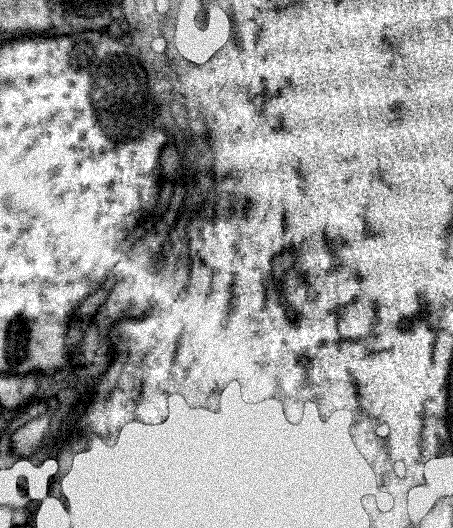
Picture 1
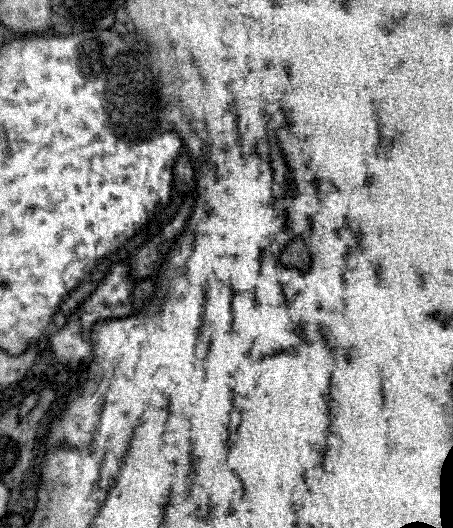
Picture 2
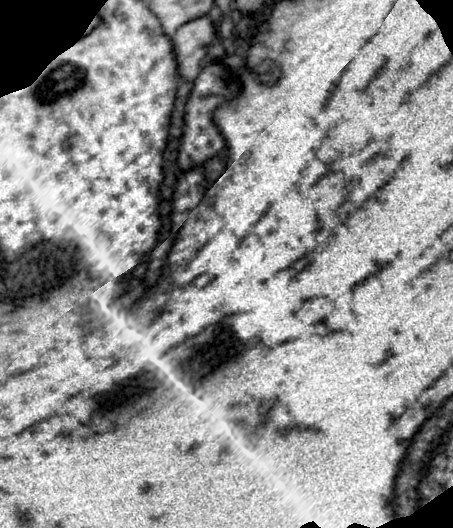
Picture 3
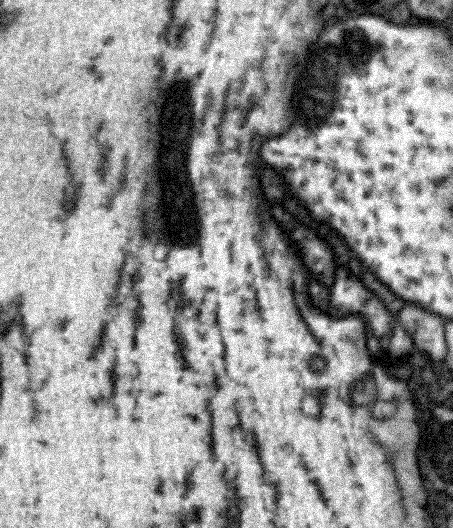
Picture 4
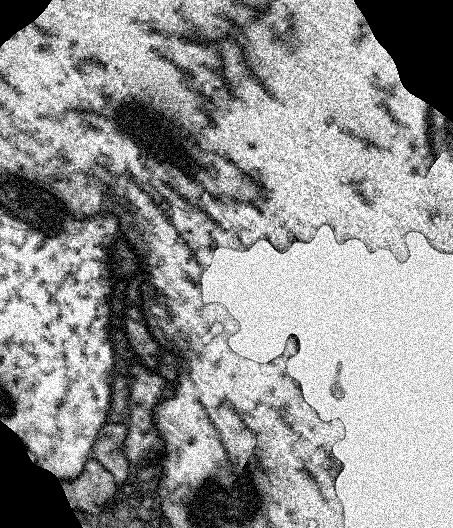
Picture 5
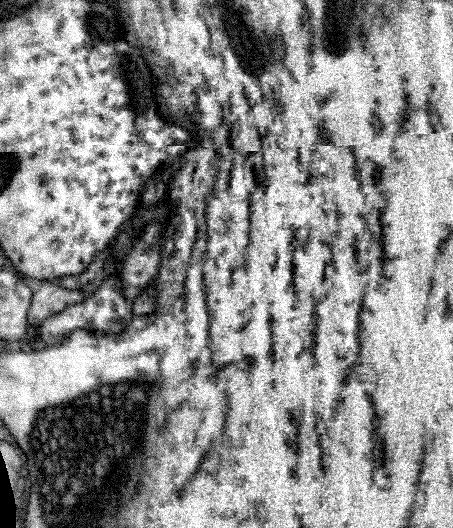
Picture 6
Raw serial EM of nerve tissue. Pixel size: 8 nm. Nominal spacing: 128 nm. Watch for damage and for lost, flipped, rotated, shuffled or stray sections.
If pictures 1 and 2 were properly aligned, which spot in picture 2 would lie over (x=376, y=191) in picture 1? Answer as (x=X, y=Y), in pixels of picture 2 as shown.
(x=383, y=197)

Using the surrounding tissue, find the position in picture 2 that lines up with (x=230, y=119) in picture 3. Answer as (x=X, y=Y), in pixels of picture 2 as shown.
(x=105, y=334)

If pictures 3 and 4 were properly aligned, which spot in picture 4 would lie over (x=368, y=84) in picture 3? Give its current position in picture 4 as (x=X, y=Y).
(x=302, y=497)

